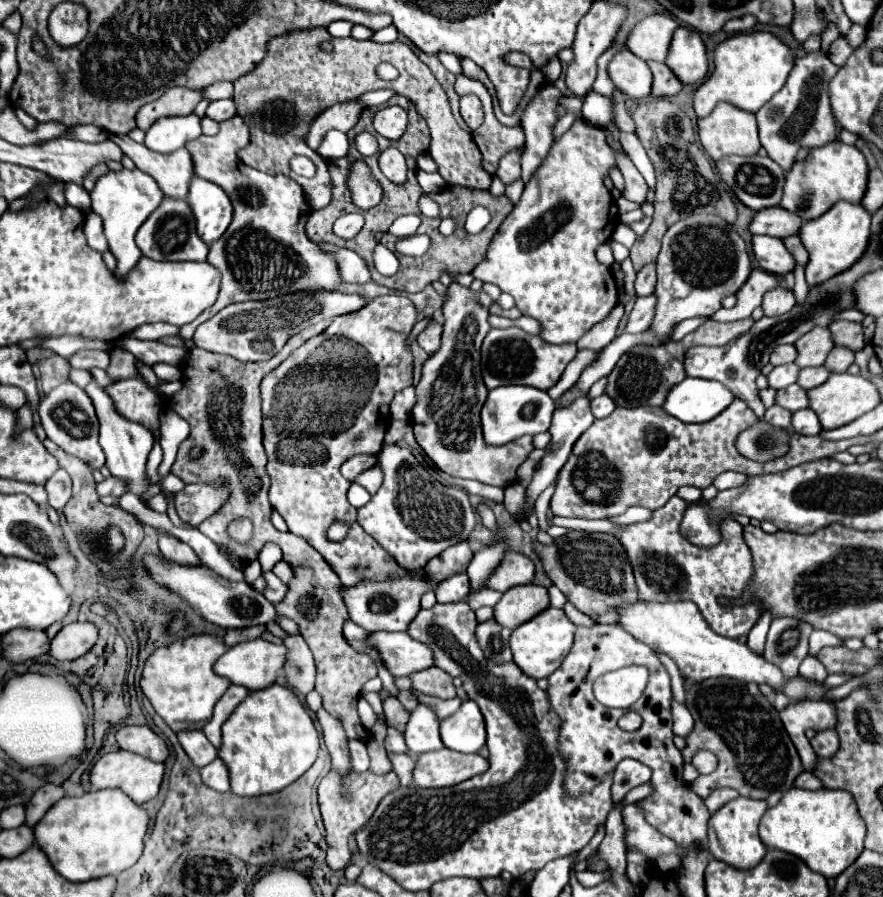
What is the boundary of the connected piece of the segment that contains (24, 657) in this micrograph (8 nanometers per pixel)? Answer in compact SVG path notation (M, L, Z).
M12 629L2 635L4 657L12 663L24 663L50 651L50 639L40 629Z

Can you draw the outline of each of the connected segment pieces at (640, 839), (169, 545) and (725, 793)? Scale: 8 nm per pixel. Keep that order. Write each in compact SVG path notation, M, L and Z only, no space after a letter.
M636 803L626 805L622 809L622 817L624 817L624 825L628 829L626 847L638 847L642 853L646 853L648 859L676 851L676 845L670 837L664 837L658 829L648 827L646 817L638 809Z
M158 535L158 547L160 547L160 553L170 561L176 561L180 565L200 565L200 559L192 551L192 547L178 541L176 537Z
M718 789L718 791L712 791L710 797L704 803L706 803L706 807L708 807L710 813L716 813L722 805L726 805L728 801L732 801L736 797L738 797L736 789Z

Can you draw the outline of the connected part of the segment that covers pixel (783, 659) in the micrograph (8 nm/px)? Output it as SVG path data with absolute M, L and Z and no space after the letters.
M776 619L764 647L764 659L774 663L784 675L796 675L798 665L808 655L808 637L812 627L796 619Z

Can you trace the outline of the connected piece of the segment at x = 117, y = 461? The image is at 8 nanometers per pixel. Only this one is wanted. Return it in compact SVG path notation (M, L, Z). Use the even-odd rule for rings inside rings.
M92 379L86 387L84 387L86 395L92 399L94 407L96 407L96 415L98 415L98 421L100 421L100 445L106 453L106 467L110 469L110 473L114 477L122 477L128 481L128 487L130 487L130 493L136 493L136 495L142 495L148 487L148 481L146 481L146 459L148 459L148 453L152 451L152 445L154 445L154 435L142 425L142 423L136 423L136 421L130 421L126 417L122 417L112 399L108 397L108 393L104 391L104 387L100 387L96 383L96 379Z

